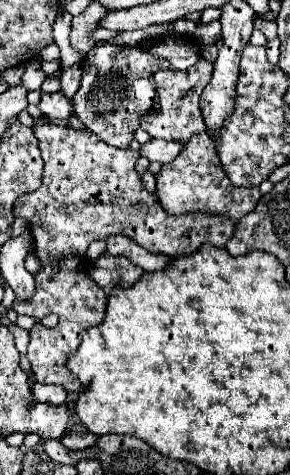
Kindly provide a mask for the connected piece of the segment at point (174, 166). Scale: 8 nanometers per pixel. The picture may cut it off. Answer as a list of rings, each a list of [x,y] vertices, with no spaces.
[[[198,133],[198,137],[192,137],[174,161],[162,165],[162,171],[156,175],[156,189],[156,195],[168,215],[208,213],[224,215],[234,223],[246,213],[254,211],[262,197],[260,189],[242,189],[230,183],[222,171],[218,155],[214,153],[214,143],[208,133]]]

